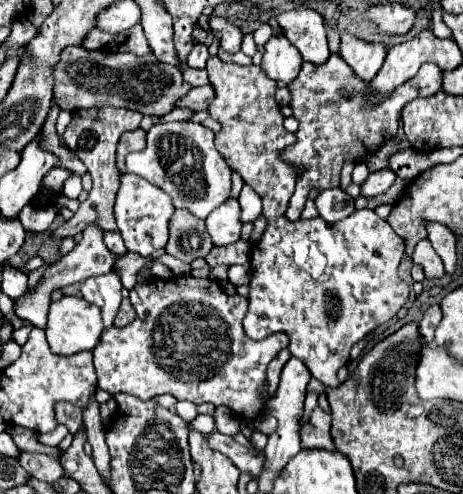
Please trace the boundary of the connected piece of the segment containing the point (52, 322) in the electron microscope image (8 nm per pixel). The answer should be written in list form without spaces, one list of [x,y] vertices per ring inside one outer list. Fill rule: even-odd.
[[[63,296],[57,302],[51,302],[49,306],[49,322],[47,322],[47,342],[55,354],[69,356],[81,350],[93,350],[99,342],[99,336],[103,332],[101,312],[97,306],[91,306],[85,298],[79,296]]]

